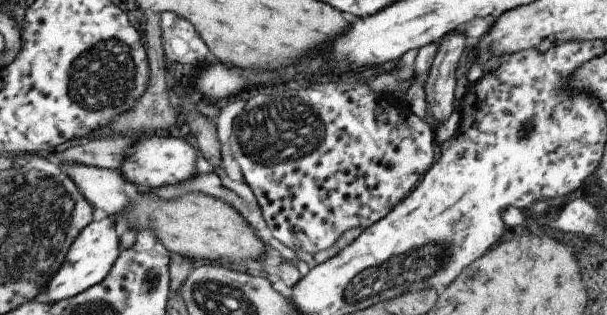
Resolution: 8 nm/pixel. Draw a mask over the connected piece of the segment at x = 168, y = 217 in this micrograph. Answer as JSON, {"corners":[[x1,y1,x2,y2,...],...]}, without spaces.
{"corners":[[132,190,130,196,133,199,130,201,130,206,117,214,116,219,113,217,113,221,116,223,118,220,123,219,135,231,151,230,170,252,174,251,181,256,191,256,194,261,207,259,208,261,216,260,218,263,231,263,235,259,258,261,259,258,267,254,268,250,272,251,269,246,265,247,253,227,243,219,239,211,223,199,214,198,209,194,197,191,172,199,160,198,154,192,141,192,139,194,137,191]]}

